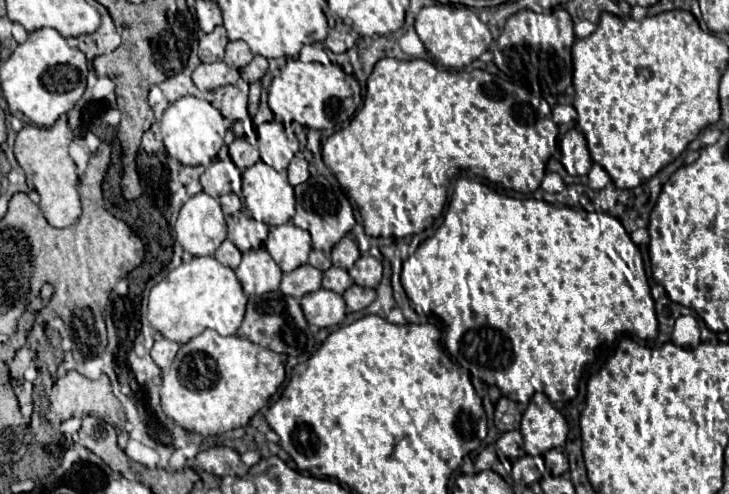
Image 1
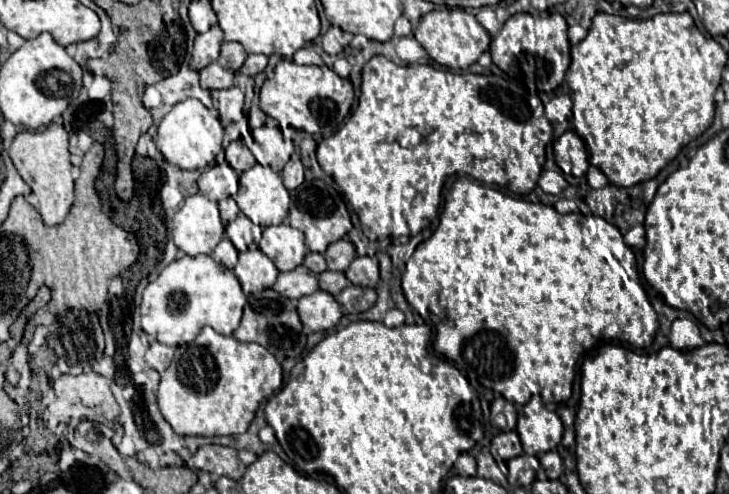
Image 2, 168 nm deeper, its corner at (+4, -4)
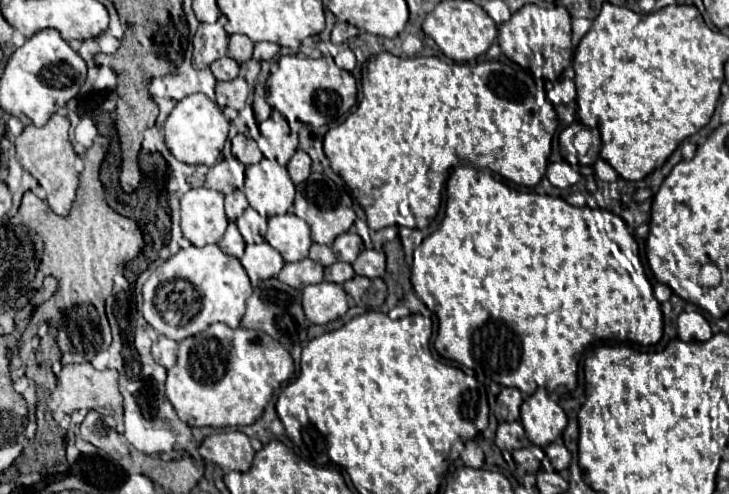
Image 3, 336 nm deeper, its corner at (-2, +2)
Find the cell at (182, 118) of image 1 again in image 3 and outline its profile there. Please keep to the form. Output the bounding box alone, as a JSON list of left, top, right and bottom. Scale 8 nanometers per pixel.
[163,94,229,166]

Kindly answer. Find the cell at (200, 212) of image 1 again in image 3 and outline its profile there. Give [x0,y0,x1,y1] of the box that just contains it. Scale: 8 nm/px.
[181,188,227,246]

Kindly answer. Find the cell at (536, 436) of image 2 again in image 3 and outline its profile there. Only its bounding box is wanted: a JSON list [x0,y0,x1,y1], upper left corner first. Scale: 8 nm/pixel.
[521,388,567,448]

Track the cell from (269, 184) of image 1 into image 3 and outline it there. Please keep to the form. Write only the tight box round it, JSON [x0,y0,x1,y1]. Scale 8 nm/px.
[245,158,295,218]

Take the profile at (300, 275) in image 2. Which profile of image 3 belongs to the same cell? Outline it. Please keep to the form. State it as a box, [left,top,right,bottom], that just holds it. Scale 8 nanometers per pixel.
[279,258,323,290]

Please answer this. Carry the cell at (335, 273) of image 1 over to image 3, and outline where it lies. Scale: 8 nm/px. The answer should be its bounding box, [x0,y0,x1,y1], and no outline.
[325,262,355,284]

